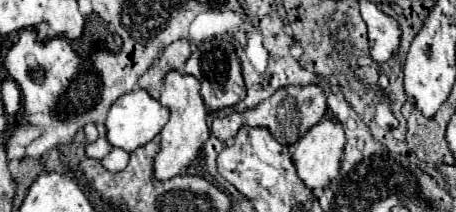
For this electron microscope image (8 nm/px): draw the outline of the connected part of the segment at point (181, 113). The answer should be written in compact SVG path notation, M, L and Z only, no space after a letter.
M169 70L169 74L163 80L163 96L159 102L171 110L171 118L161 130L161 150L155 158L155 178L157 180L169 180L177 174L181 174L197 156L199 148L209 138L211 130L207 126L207 110L203 96L199 92L201 84L193 74L183 74L181 70Z

